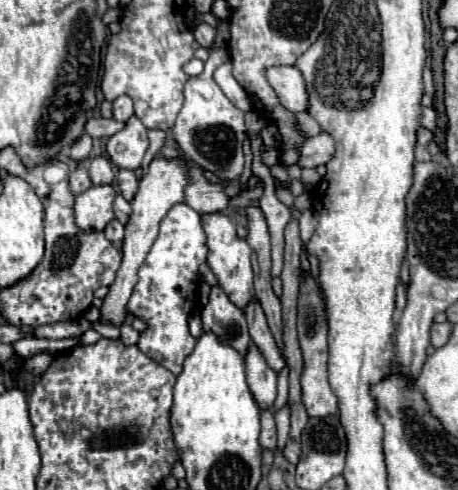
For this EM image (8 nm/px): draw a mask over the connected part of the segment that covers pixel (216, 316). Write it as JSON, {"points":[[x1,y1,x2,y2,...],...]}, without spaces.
{"points":[[221,287,211,289,211,297,201,313,201,319,205,331,213,331,221,343,229,343,241,355,245,355,245,351,251,347,245,313,229,301]]}

